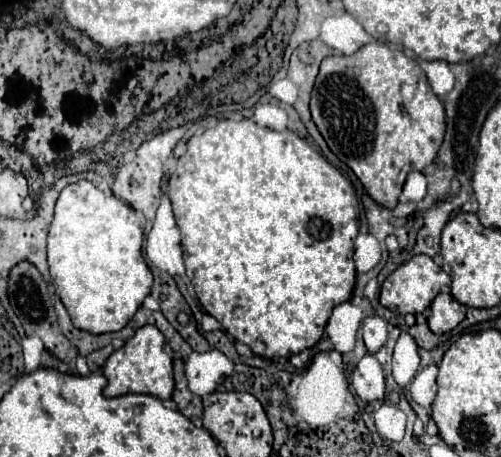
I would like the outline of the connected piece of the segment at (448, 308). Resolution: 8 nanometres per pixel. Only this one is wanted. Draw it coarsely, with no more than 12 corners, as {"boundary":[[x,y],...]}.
{"boundary":[[437,294],[427,316],[431,332],[445,334],[465,318],[467,306]]}

